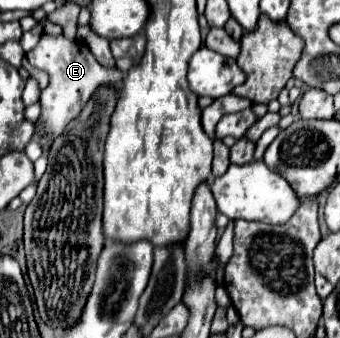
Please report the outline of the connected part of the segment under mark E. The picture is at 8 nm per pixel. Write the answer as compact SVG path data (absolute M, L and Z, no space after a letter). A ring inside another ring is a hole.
M42 33L38 45L26 53L26 59L34 69L48 73L50 83L46 89L42 89L42 97L40 97L40 105L42 105L40 119L46 121L54 137L58 137L66 129L66 125L74 117L78 117L78 113L82 111L82 107L86 105L86 101L90 99L90 95L96 91L100 83L120 83L122 81L122 73L118 69L102 67L94 59L92 51L82 41L68 39L64 35Z

